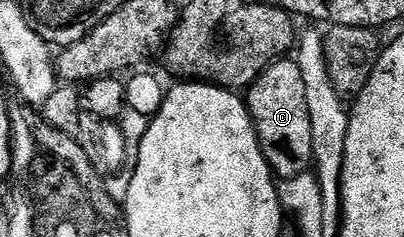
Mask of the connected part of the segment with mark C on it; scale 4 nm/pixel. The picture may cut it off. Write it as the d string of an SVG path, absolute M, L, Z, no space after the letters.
M281 57L271 63L246 91L248 112L256 127L262 153L273 169L275 178L283 181L309 174L313 166L310 145L310 113L306 109L306 89L302 85L302 69L295 58Z

